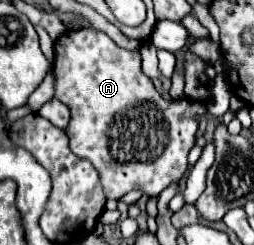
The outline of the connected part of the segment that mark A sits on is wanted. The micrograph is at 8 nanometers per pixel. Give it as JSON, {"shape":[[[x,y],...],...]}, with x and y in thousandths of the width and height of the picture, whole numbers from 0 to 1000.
{"shape":[[[319,114],[248,139],[217,171],[217,400],[280,449],[280,490],[256,522],[280,612],[350,653],[390,702],[390,743],[421,816],[469,816],[516,776],[555,776],[571,800],[626,800],[673,743],[713,735],[736,694],[736,629],[768,588],[776,473],[799,473],[815,441],[760,408],[650,416],[610,367],[594,318],[555,286],[547,204],[500,212],[469,196],[421,139],[374,114]]]}

